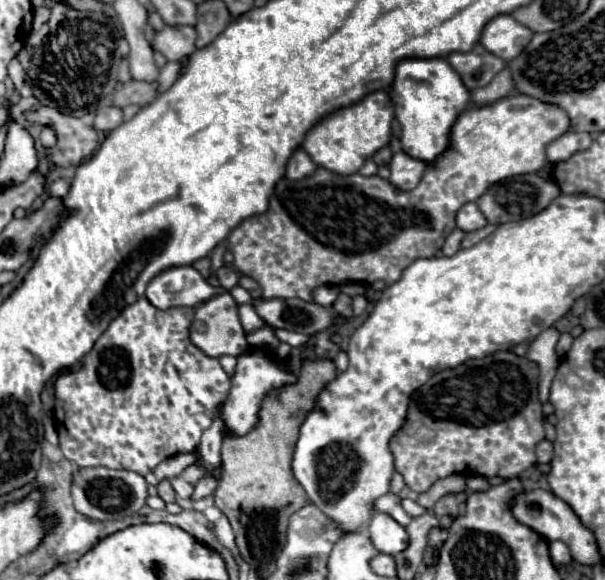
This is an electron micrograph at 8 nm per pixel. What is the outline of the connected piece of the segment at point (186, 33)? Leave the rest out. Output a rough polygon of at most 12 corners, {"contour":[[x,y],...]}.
{"contour":[[166,26],[154,34],[154,48],[170,62],[190,56],[196,28]]}

